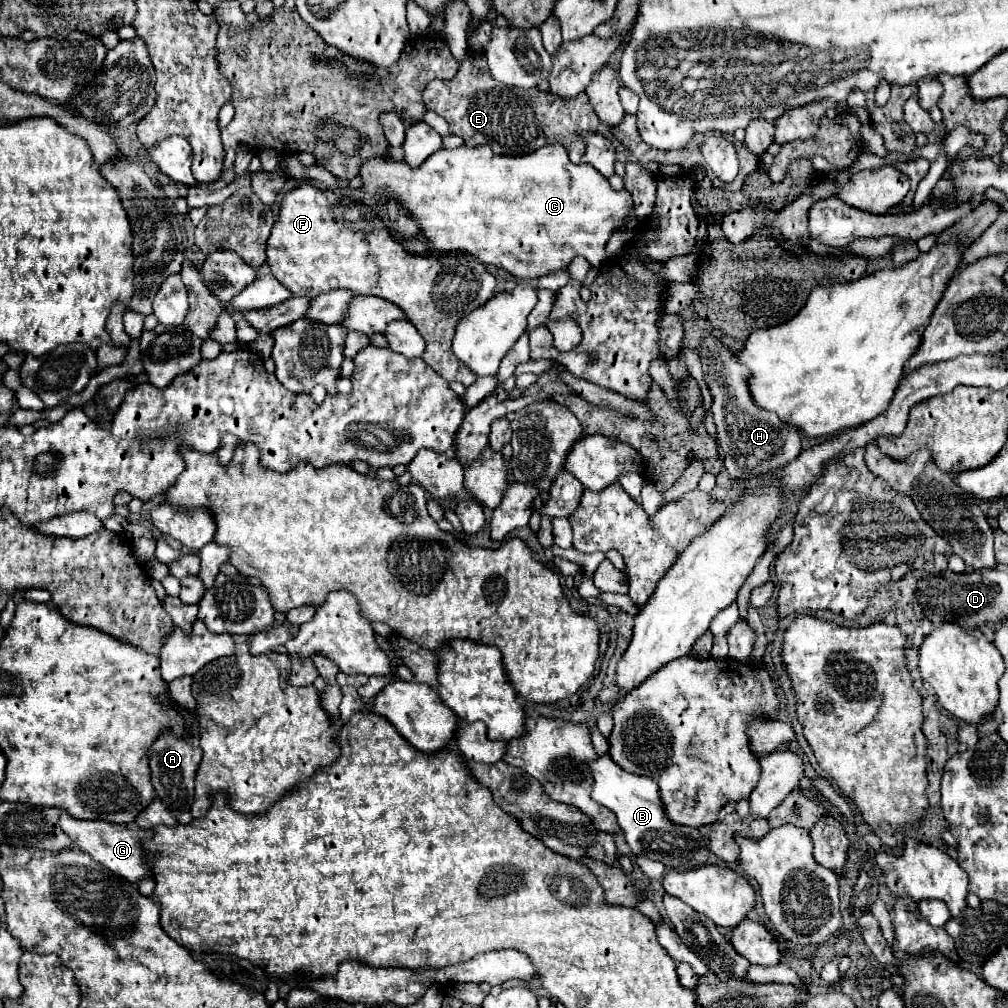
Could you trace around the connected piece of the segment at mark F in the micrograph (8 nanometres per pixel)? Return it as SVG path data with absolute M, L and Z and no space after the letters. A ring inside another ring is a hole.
M303 184L299 188L289 190L281 200L281 212L279 220L275 222L271 236L267 240L267 264L273 272L273 276L291 290L293 296L319 296L329 290L337 288L349 288L355 294L373 294L385 300L391 300L405 310L407 318L419 334L425 338L427 348L423 352L423 360L447 382L461 382L463 386L471 386L477 378L459 362L451 350L451 340L455 334L455 324L467 316L471 310L483 306L495 292L495 276L485 268L485 264L477 260L467 260L463 256L447 256L447 266L443 260L435 256L419 256L407 252L399 242L395 242L389 232L379 224L375 216L367 218L367 214L373 214L365 204L359 204L361 200L351 198L349 194L337 194L337 192L325 192L325 206L321 202L321 190L313 188L311 184Z

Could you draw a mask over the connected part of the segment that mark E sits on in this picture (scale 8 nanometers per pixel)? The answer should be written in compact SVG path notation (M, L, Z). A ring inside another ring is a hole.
M469 52L469 58L461 62L459 72L451 80L437 80L429 82L425 92L423 92L423 102L427 104L427 110L437 112L449 122L451 134L457 134L465 140L467 146L479 146L479 144L489 144L491 150L497 154L511 154L511 156L521 156L539 150L545 144L561 144L567 148L569 158L579 164L583 154L585 154L585 142L583 142L583 132L597 130L599 118L589 106L589 100L585 94L579 94L577 98L561 98L549 90L519 90L513 86L503 86L495 82L487 70L487 60L481 52Z

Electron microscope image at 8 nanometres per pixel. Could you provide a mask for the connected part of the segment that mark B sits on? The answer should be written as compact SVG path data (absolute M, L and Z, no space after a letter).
M609 754L589 762L589 770L595 778L593 792L591 792L593 800L597 800L601 806L609 808L617 816L617 824L623 830L625 840L635 856L657 860L665 864L665 868L669 870L693 870L709 862L711 848L705 842L693 848L693 838L691 838L693 830L689 826L673 824L667 818L663 800L659 796L659 786L655 780L625 772L611 760Z

